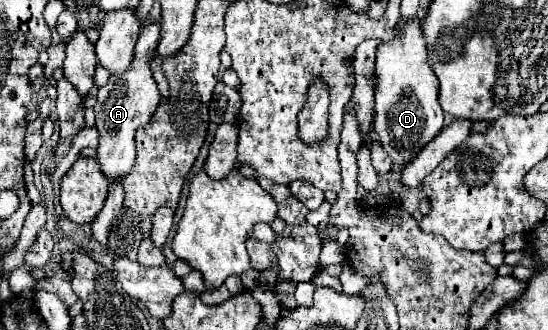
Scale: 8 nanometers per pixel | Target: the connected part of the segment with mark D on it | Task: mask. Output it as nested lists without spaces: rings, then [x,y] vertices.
[[[419,18],[409,20],[401,28],[401,38],[377,48],[375,72],[379,84],[375,90],[373,130],[393,160],[393,166],[407,166],[443,128],[443,110],[437,102],[439,80],[427,66],[427,46],[421,36]]]

